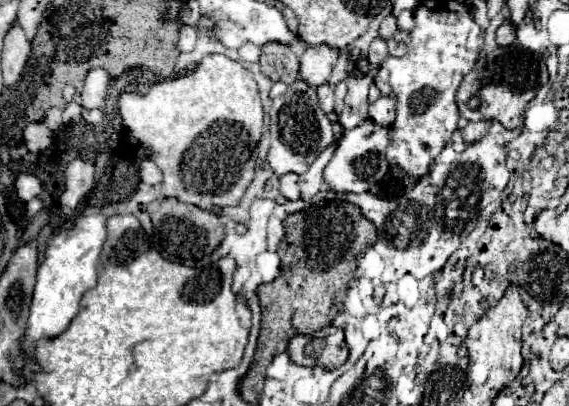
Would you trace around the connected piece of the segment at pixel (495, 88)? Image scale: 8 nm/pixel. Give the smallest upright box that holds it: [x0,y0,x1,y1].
[456,48,540,130]

